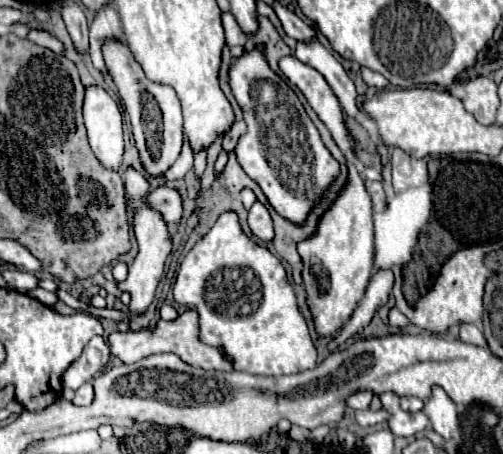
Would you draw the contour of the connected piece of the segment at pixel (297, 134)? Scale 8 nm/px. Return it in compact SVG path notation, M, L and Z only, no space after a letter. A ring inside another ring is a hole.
M262 47L236 59L230 69L230 85L248 125L248 133L234 151L240 167L260 185L280 217L294 225L304 225L312 207L324 195L322 185L332 185L338 179L340 163L322 143L296 93L268 67Z

